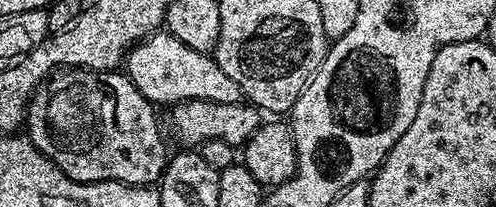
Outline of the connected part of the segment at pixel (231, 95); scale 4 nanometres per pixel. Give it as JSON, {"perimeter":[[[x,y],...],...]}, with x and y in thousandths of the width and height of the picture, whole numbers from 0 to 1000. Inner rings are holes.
{"perimeter":[[[337,159],[300,169],[274,213],[258,256],[254,357],[286,449],[286,469],[294,469],[310,507],[353,507],[393,478],[472,507],[488,478],[478,401],[438,314],[425,261],[383,237],[383,217],[367,217],[359,179]]]}

